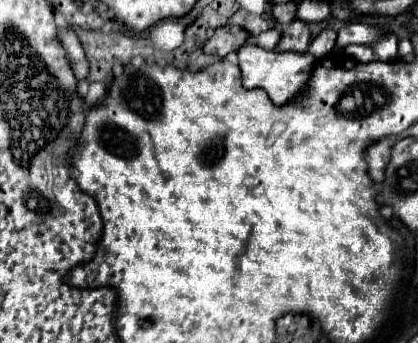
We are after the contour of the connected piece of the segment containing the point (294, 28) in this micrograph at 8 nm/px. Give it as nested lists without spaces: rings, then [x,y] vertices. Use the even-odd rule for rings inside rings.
[[[295,20],[285,28],[275,50],[277,52],[307,52],[309,42],[311,42],[311,32],[307,24],[301,20]]]

